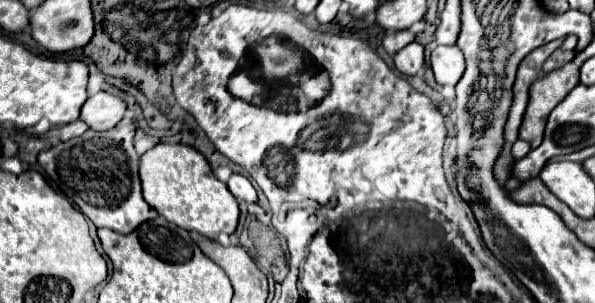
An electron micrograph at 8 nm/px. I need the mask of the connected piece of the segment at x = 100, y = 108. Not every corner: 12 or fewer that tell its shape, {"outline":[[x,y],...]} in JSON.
{"outline":[[100,91],[84,103],[79,119],[108,131],[126,113],[124,99]]}

